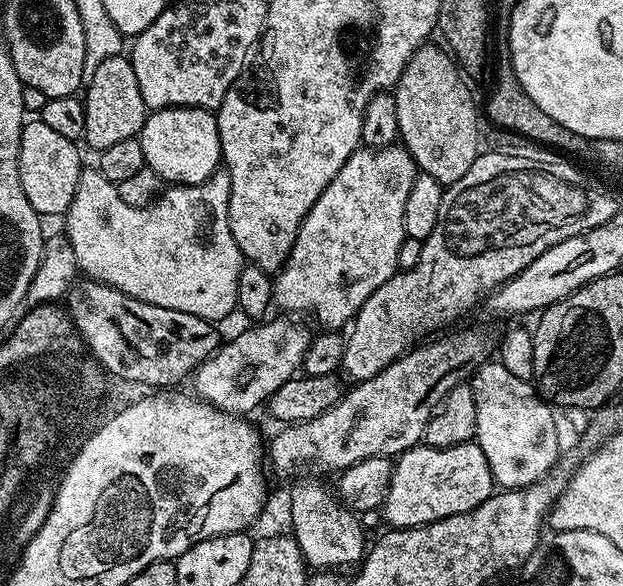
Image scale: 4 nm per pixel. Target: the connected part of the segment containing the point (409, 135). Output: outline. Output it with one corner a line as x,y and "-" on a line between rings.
428,41
412,54
406,69
402,69
402,77
395,85
394,94
398,109
399,142
423,174
434,177
434,181
441,185
447,185
461,179
482,153
482,115
480,111
476,112
476,99
464,84
465,76
461,68
451,54
443,46
440,47

